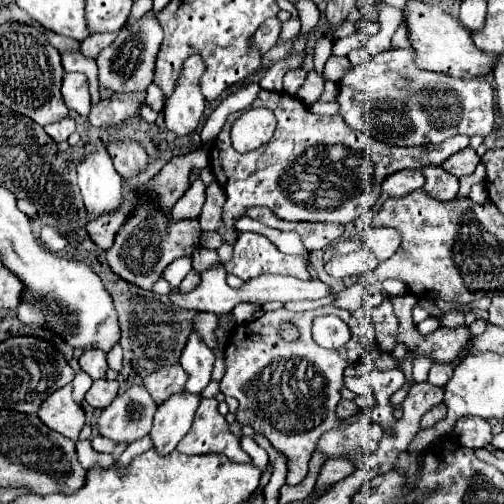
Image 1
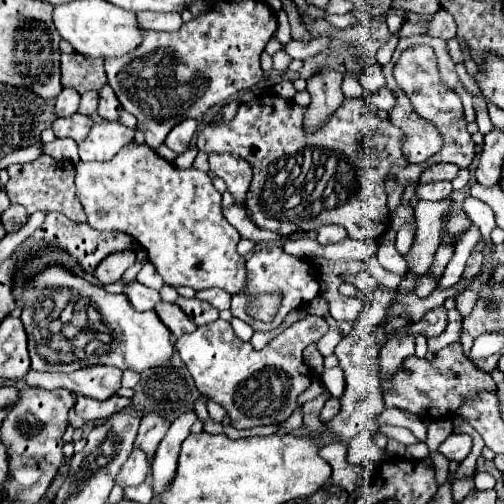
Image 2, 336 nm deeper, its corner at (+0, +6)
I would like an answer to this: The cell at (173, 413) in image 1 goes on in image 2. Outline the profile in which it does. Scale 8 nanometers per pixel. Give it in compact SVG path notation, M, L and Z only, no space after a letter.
M133 448L129 460L121 466L117 478L115 478L115 484L121 486L121 488L127 488L127 486L137 486L141 482L147 480L151 472L151 464L149 464L149 458L139 450L139 448Z

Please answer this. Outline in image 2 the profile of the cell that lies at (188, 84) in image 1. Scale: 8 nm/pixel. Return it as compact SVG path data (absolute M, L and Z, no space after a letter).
M185 120L185 122L177 124L177 126L169 132L169 136L167 136L167 140L165 140L165 146L171 148L171 150L177 152L177 154L185 152L185 150L191 146L191 140L193 140L193 136L195 136L195 128L197 128L195 120Z

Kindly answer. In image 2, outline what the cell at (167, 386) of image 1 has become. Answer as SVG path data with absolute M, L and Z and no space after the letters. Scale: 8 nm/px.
M145 414L145 418L139 424L139 432L135 438L135 448L141 448L149 458L153 458L159 442L169 430L169 422L157 414Z

